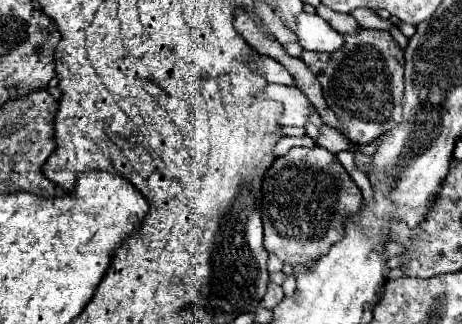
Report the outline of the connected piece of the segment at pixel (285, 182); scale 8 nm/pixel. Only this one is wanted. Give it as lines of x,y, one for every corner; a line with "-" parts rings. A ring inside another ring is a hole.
322,146
292,148
286,156
276,158
268,168
262,182
262,222
264,222
264,248
274,252
290,266
306,266
328,252
344,236
344,218
360,212
362,192
348,176
340,160

